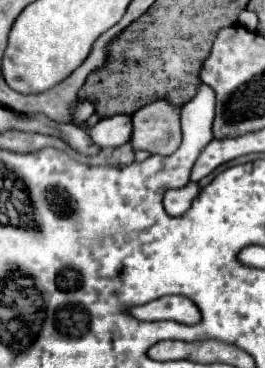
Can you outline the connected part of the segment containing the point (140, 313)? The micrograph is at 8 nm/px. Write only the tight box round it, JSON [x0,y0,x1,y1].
[130,296,202,324]

